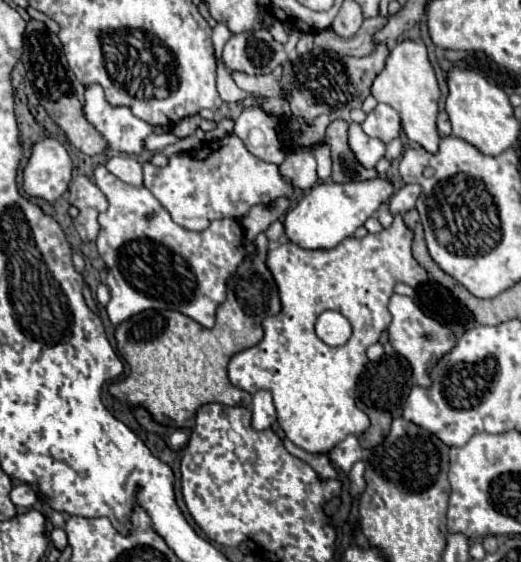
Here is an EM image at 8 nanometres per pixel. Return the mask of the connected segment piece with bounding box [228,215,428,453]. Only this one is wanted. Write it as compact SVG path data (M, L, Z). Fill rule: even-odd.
M394 215L390 227L382 229L376 235L366 235L364 239L346 237L340 245L332 249L302 249L290 239L278 239L270 243L268 249L268 267L278 283L282 311L276 317L266 317L262 321L264 339L230 359L228 377L232 385L254 393L260 389L270 389L274 397L274 405L278 411L278 421L286 437L310 453L328 453L336 443L340 443L346 435L362 435L366 427L370 427L368 415L356 407L356 381L364 371L366 349L378 343L382 331L390 325L391 315L386 309L386 303L394 291L396 283L406 283L410 287L418 287L428 279L426 269L412 257L412 231L406 227L402 215ZM326 311L340 311L352 325L352 337L342 347L330 347L322 343L314 333L316 317Z

